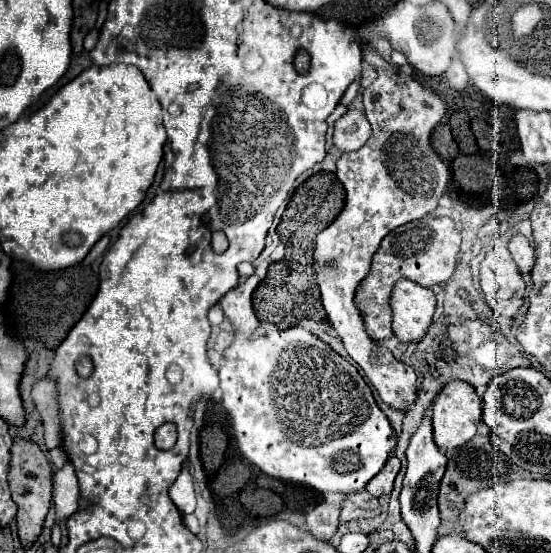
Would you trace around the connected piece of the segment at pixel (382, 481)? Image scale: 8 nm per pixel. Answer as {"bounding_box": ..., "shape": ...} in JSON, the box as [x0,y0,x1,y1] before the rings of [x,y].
{"bounding_box":[365,456,399,498],"shape":[[[391,456],[391,458],[387,460],[387,464],[383,466],[383,470],[381,470],[375,478],[371,478],[371,482],[365,486],[365,490],[367,490],[371,496],[375,496],[375,498],[379,498],[379,496],[383,496],[383,494],[391,494],[391,490],[393,490],[393,480],[395,480],[397,472],[399,472],[399,458],[397,458],[397,456]]]}

